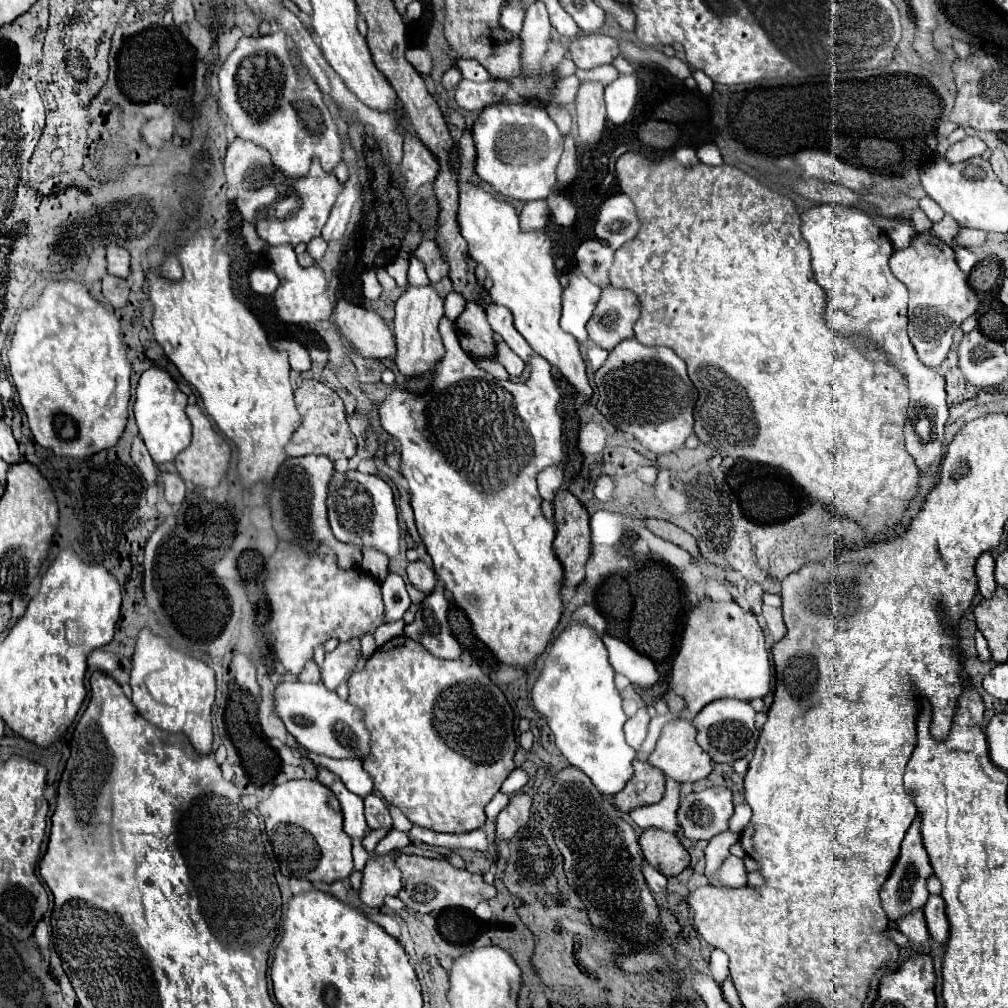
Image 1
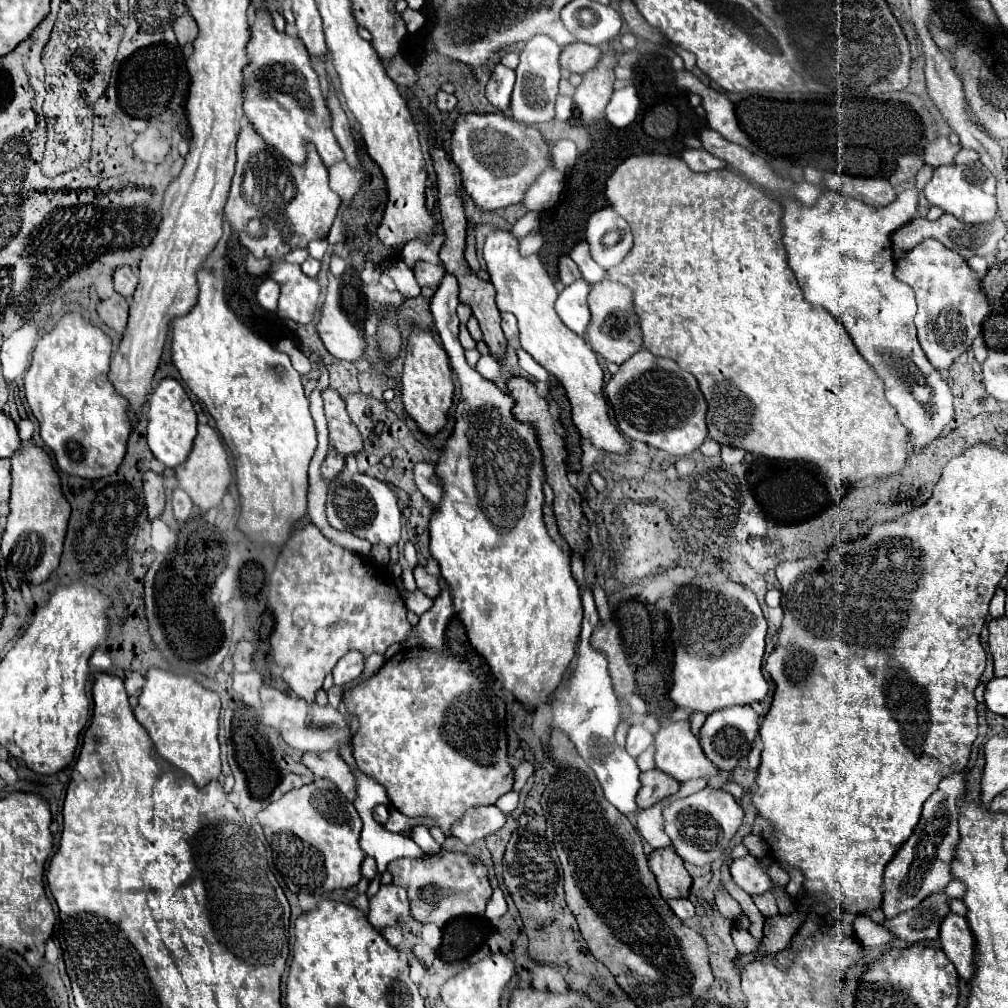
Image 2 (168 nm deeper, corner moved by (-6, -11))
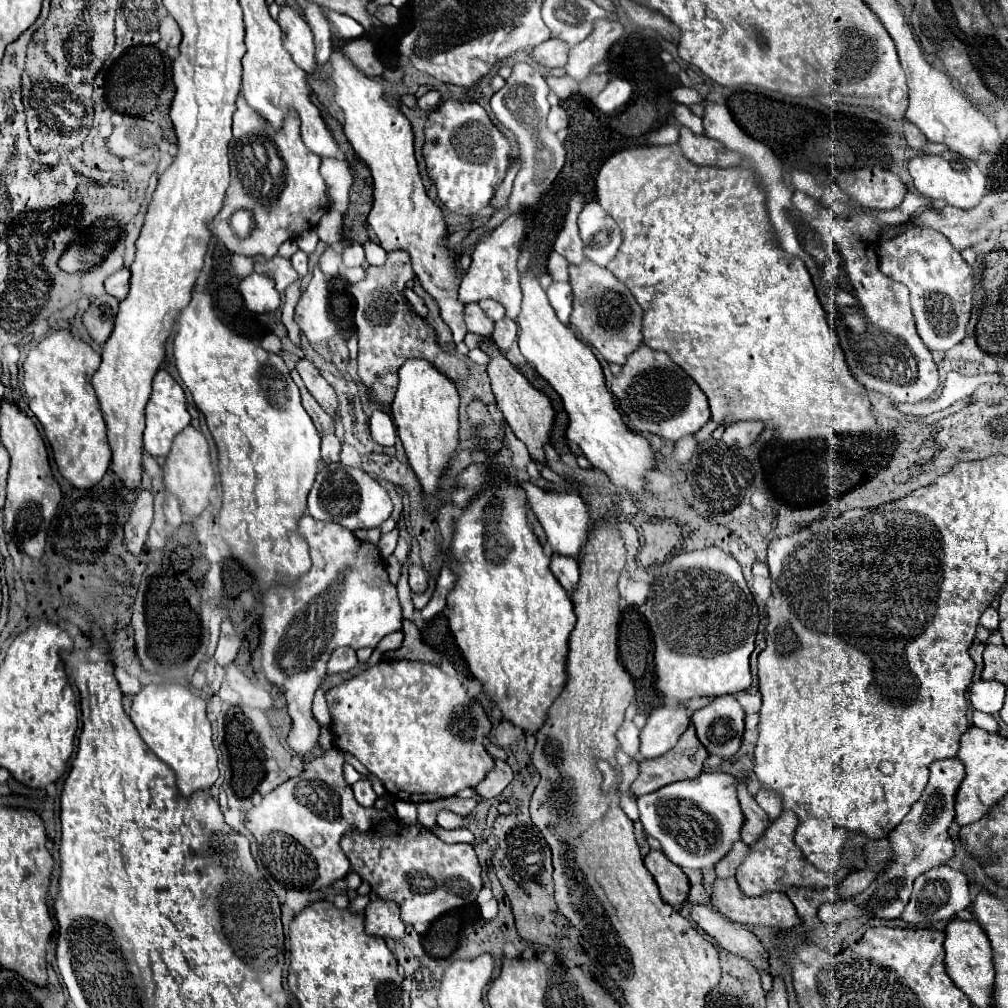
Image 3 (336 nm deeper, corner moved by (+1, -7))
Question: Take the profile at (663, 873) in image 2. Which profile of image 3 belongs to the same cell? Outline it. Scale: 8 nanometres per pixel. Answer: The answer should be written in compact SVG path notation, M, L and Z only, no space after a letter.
M651 849L645 857L645 867L655 877L657 885L659 885L659 893L665 903L669 903L673 907L681 907L687 901L689 879L681 871L681 867L677 867L675 863L671 863L667 859L667 855L663 851Z

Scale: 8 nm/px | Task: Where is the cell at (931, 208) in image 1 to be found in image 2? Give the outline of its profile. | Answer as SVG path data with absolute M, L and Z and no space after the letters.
M936 239L920 241L914 249L906 251L904 257L896 259L894 265L896 279L908 283L916 293L916 327L924 353L938 371L948 369L964 351L968 351L974 337L982 333L984 317L990 311L988 299L980 287L982 277L972 271L960 255L946 249Z

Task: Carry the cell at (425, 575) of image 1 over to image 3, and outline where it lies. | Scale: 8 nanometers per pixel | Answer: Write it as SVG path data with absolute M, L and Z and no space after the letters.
M411 565L409 567L409 585L411 585L411 591L413 593L423 593L429 585L429 575L423 567L419 565Z

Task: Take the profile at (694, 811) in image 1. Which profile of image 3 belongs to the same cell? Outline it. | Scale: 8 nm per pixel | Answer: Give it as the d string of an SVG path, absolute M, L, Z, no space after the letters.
M703 771L695 779L677 781L655 793L637 797L645 833L659 839L665 855L679 867L705 869L725 857L733 843L739 841L739 829L745 821L737 793L737 779L719 771Z

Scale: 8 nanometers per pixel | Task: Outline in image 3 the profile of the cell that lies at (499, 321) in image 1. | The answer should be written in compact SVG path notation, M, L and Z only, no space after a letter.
M493 299L479 301L479 307L489 315L489 319L499 321L499 319L503 319L503 317L505 317L505 309L501 307L501 303L497 303L497 301L493 301Z

